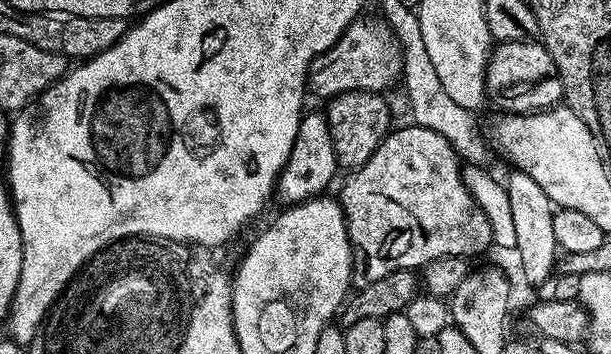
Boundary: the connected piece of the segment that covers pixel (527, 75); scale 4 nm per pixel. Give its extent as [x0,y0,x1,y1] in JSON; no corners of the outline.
[486,38,563,113]

